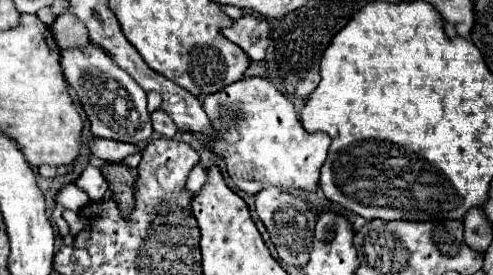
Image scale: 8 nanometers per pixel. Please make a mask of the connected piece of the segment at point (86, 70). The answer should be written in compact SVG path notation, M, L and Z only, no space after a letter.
M87 44L85 48L59 48L59 64L67 84L77 92L77 98L91 122L93 136L121 140L129 144L139 144L149 140L153 134L151 118L147 112L147 98L141 86L121 70L111 56L99 46Z

